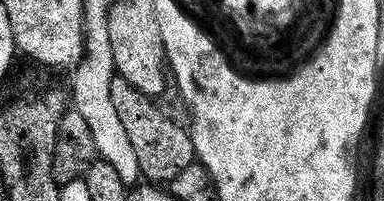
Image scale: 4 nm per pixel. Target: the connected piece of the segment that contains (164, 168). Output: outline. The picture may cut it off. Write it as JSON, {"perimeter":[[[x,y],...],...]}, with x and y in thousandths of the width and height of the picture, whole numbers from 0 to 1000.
{"perimeter":[[[302,378],[292,413],[292,502],[305,532],[305,572],[326,612],[328,667],[336,672],[346,736],[357,751],[357,786],[365,791],[365,851],[370,876],[393,910],[440,910],[482,851],[482,831],[510,816],[508,716],[495,657],[477,642],[445,582],[432,582],[411,542],[396,488],[367,473],[326,393]]]}

